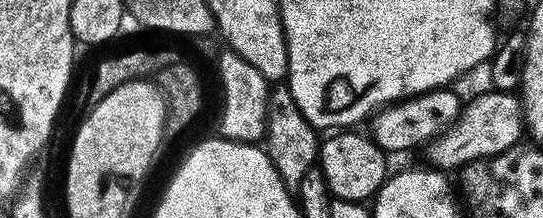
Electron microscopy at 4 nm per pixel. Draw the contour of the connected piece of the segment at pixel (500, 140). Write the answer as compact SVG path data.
M489 89L486 95L477 95L470 103L468 100L462 106L459 118L438 139L428 143L428 162L434 168L453 173L476 159L510 151L522 142L526 131L525 109L521 105L520 94Z

